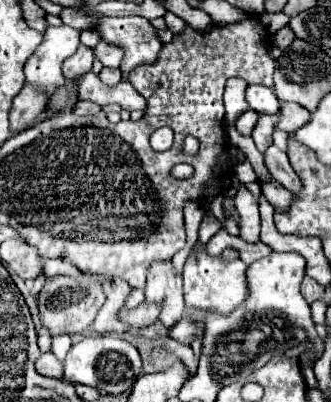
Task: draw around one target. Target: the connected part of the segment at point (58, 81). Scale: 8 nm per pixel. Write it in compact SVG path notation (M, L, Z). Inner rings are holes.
M48 25L42 45L26 61L26 81L44 91L54 91L64 85L66 79L60 65L80 45L80 33L82 31L68 25Z

